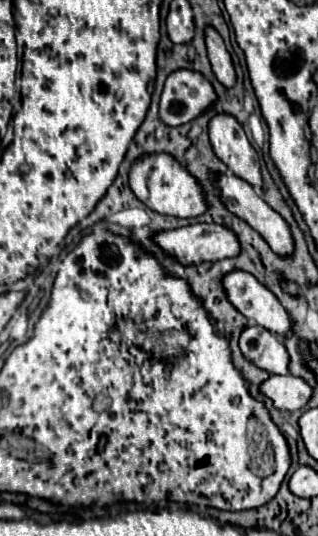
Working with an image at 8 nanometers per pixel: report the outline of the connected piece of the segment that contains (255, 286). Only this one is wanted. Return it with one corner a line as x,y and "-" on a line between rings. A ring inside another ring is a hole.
235,271
235,275
227,275
227,279
223,279
223,287
227,287
227,297
237,311
241,311
249,321
253,319
257,325
279,337
291,335
291,315
251,273

